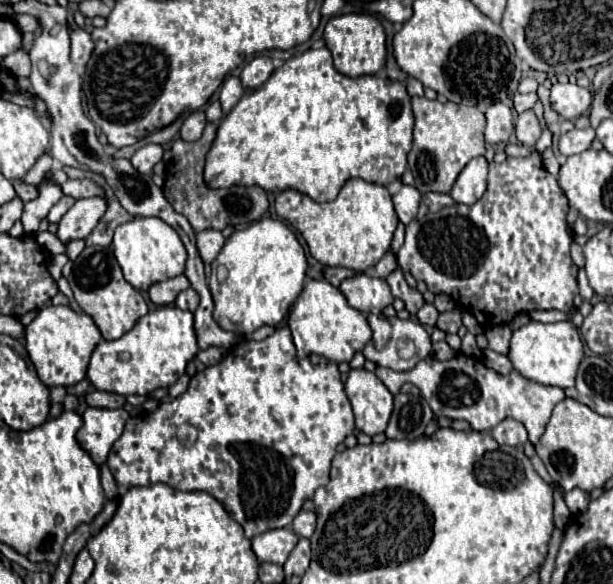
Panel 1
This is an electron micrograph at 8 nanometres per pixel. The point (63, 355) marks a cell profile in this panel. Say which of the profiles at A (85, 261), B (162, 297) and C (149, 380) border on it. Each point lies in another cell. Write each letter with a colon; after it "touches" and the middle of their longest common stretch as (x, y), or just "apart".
A: touches (94, 323)
B: apart
C: touches (90, 357)

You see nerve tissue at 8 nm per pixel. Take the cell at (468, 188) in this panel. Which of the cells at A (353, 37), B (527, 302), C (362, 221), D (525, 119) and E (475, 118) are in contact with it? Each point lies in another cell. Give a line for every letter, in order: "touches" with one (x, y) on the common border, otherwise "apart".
A: apart
B: touches (475, 201)
C: apart
D: apart
E: touches (462, 170)

